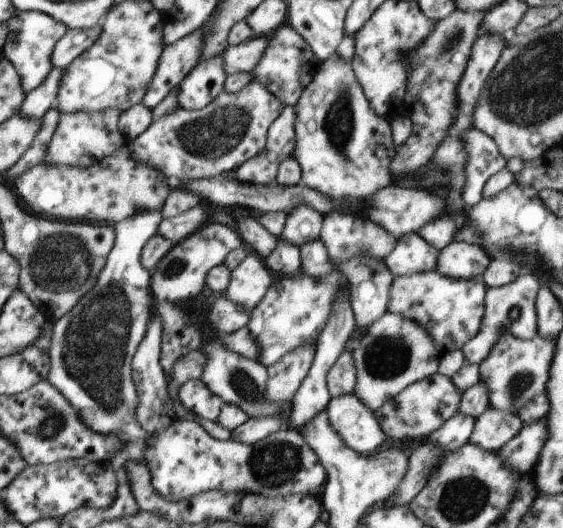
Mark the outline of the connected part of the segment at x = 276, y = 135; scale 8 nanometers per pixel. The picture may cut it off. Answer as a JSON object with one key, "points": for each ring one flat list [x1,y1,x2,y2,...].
{"points":[[296,105,285,106,280,113,280,116,270,125,267,133,266,145,264,150,254,155,248,161,244,161,240,167,234,170,236,179,240,179,242,183,254,183,259,185,271,185,277,181,277,172,280,163,289,159,294,155,296,149]]}

